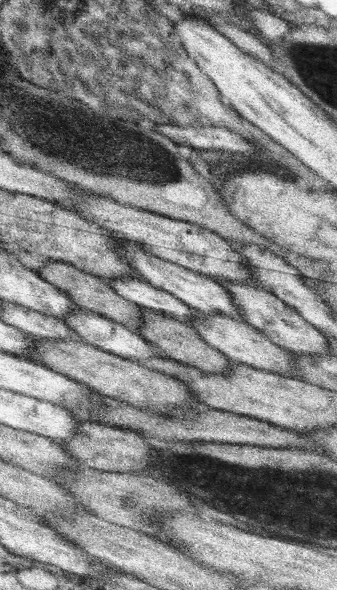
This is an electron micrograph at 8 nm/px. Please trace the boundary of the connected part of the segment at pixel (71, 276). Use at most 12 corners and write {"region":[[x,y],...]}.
{"region":[[63,261],[37,272],[79,309],[132,331],[144,324],[140,304],[105,278]]}

